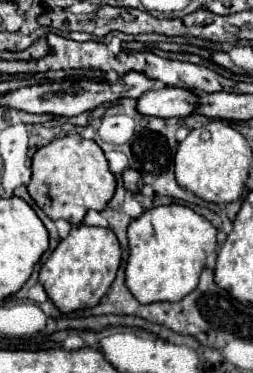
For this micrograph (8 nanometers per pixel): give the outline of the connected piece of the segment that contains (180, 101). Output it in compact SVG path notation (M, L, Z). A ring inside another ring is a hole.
M163 87L151 89L137 99L137 113L147 117L187 117L191 115L191 101L195 101L195 93L179 87Z

